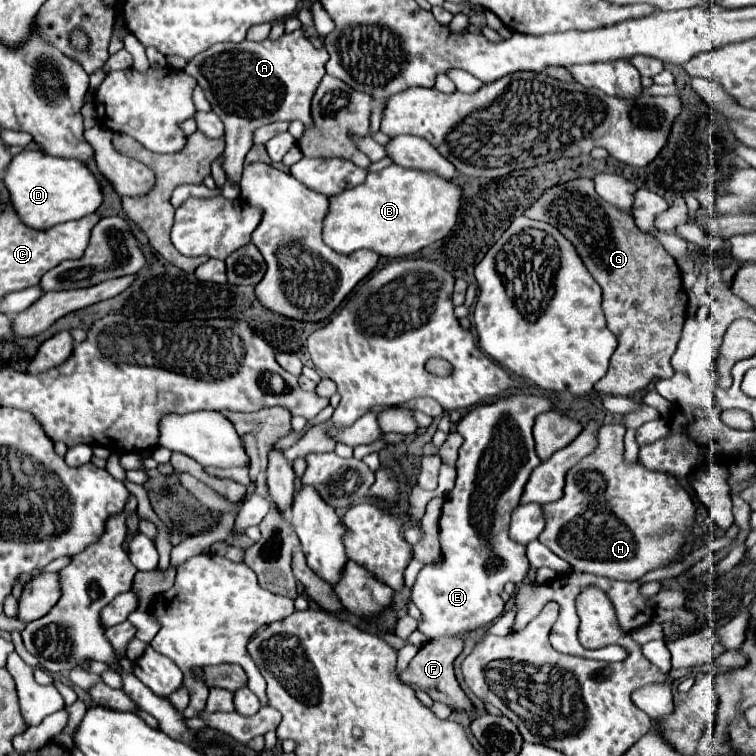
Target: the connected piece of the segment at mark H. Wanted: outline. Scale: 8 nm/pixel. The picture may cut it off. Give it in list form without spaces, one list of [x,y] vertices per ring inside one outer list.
[[[620,424],[600,428],[598,448],[568,470],[562,498],[542,504],[546,528],[538,540],[578,572],[590,572],[612,580],[638,580],[646,572],[664,568],[678,558],[692,534],[696,506],[674,476],[646,470],[638,462],[632,466],[624,464],[624,432],[626,428]]]

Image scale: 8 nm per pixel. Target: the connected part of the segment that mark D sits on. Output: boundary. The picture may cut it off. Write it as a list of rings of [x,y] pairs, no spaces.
[[[22,150],[16,154],[10,160],[2,182],[10,192],[10,202],[22,224],[30,226],[32,230],[48,230],[50,226],[84,218],[86,214],[96,212],[102,202],[98,180],[86,164],[78,160],[54,158],[42,150]]]

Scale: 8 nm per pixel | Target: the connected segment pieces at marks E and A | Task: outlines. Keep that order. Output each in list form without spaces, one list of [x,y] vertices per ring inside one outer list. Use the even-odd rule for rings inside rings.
[[[524,392],[510,394],[500,398],[488,406],[474,406],[460,422],[458,434],[464,438],[460,446],[458,460],[456,460],[456,486],[448,492],[442,516],[440,516],[440,546],[442,546],[442,564],[440,566],[424,566],[418,572],[418,578],[412,586],[412,602],[422,612],[422,620],[418,622],[418,630],[428,636],[442,636],[442,634],[460,634],[468,630],[476,630],[480,626],[492,624],[504,610],[504,600],[500,592],[506,582],[522,582],[528,572],[528,558],[526,548],[516,544],[508,538],[508,524],[510,514],[518,506],[520,494],[530,472],[540,464],[540,458],[534,452],[534,438],[532,426],[534,418],[540,412],[550,410],[550,400],[542,396],[532,396]]]
[[[296,30],[292,34],[282,34],[274,42],[244,40],[238,44],[214,44],[186,64],[186,74],[196,78],[212,112],[224,122],[226,148],[222,152],[222,168],[230,182],[240,184],[244,156],[252,148],[252,132],[256,128],[278,120],[300,120],[304,126],[312,124],[310,100],[326,74],[326,62],[328,52],[324,48],[314,48],[302,30]]]

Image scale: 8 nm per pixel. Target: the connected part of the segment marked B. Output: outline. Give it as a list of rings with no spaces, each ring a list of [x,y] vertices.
[[[392,164],[380,172],[368,172],[362,184],[330,196],[322,238],[338,254],[352,254],[366,248],[384,258],[412,256],[424,246],[442,240],[452,230],[460,196],[460,186],[450,180]]]

